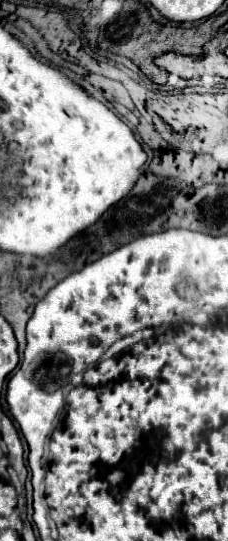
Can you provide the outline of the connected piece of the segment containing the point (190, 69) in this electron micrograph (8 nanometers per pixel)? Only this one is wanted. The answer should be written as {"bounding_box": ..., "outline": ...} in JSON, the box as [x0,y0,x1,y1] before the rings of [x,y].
{"bounding_box":[155,53,195,77],"outline":[[[165,53],[155,59],[155,65],[167,69],[169,73],[177,73],[181,77],[195,77],[195,59],[193,57]]]}

